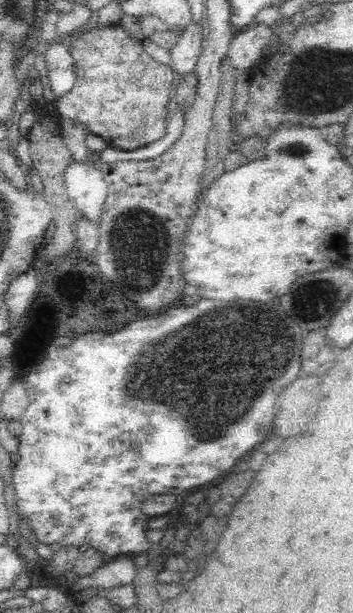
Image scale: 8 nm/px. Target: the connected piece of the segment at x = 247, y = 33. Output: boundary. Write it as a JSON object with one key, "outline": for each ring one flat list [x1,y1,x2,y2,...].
{"outline":[[252,23,237,30,226,55,237,74,257,66,263,58,261,50,274,37,278,36,272,25]]}

